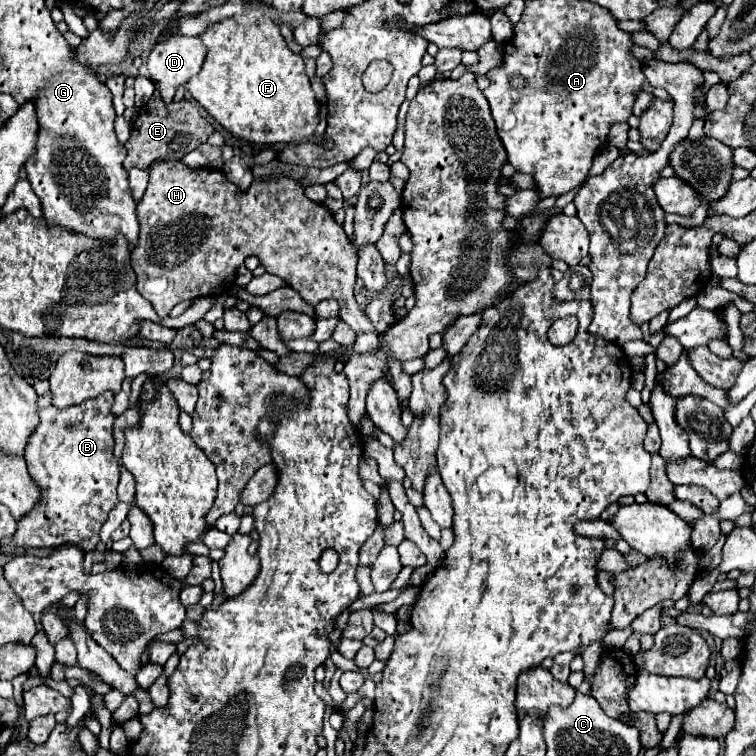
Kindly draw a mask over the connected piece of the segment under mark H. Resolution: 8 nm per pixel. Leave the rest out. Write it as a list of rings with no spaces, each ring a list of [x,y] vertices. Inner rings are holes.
[[[159,160],[149,168],[149,186],[137,206],[137,216],[141,222],[141,234],[137,250],[131,254],[131,266],[137,274],[139,294],[153,304],[161,318],[165,318],[169,310],[183,300],[229,292],[233,288],[237,268],[247,256],[257,256],[267,272],[283,278],[311,306],[325,298],[335,298],[339,302],[339,318],[357,330],[357,354],[377,348],[377,332],[355,302],[353,288],[357,280],[357,256],[351,252],[349,238],[333,220],[333,214],[323,204],[309,200],[303,186],[293,178],[285,174],[275,174],[269,180],[253,178],[249,190],[241,190],[229,182],[221,170],[189,168],[177,160]]]

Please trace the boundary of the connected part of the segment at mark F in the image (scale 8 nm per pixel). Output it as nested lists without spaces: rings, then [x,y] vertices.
[[[231,16],[231,20],[223,20],[223,24],[213,24],[201,34],[201,40],[209,52],[201,72],[191,78],[185,88],[227,132],[253,144],[307,142],[313,136],[319,124],[319,102],[305,74],[305,62],[299,54],[289,50],[271,20],[259,20],[259,16]]]

